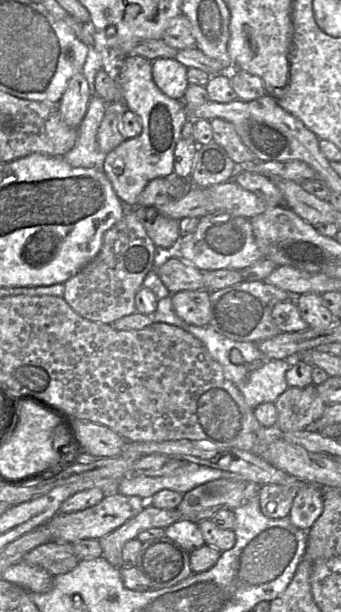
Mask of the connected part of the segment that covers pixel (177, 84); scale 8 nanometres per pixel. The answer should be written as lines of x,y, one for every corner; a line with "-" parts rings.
156,59
152,62
152,78
169,98
183,100
188,87
187,67
175,59

